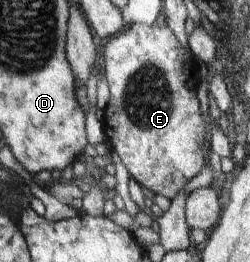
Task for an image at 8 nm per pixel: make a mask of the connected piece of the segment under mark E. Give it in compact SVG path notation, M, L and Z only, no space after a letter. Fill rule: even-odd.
M133 23L118 33L103 48L105 80L109 86L110 99L103 109L101 120L104 136L119 154L125 168L141 187L153 190L170 201L179 196L186 182L197 176L205 168L203 150L205 144L205 120L197 99L198 83L203 79L203 72L198 72L188 63L187 56L179 40L168 27L157 23L153 26Z

